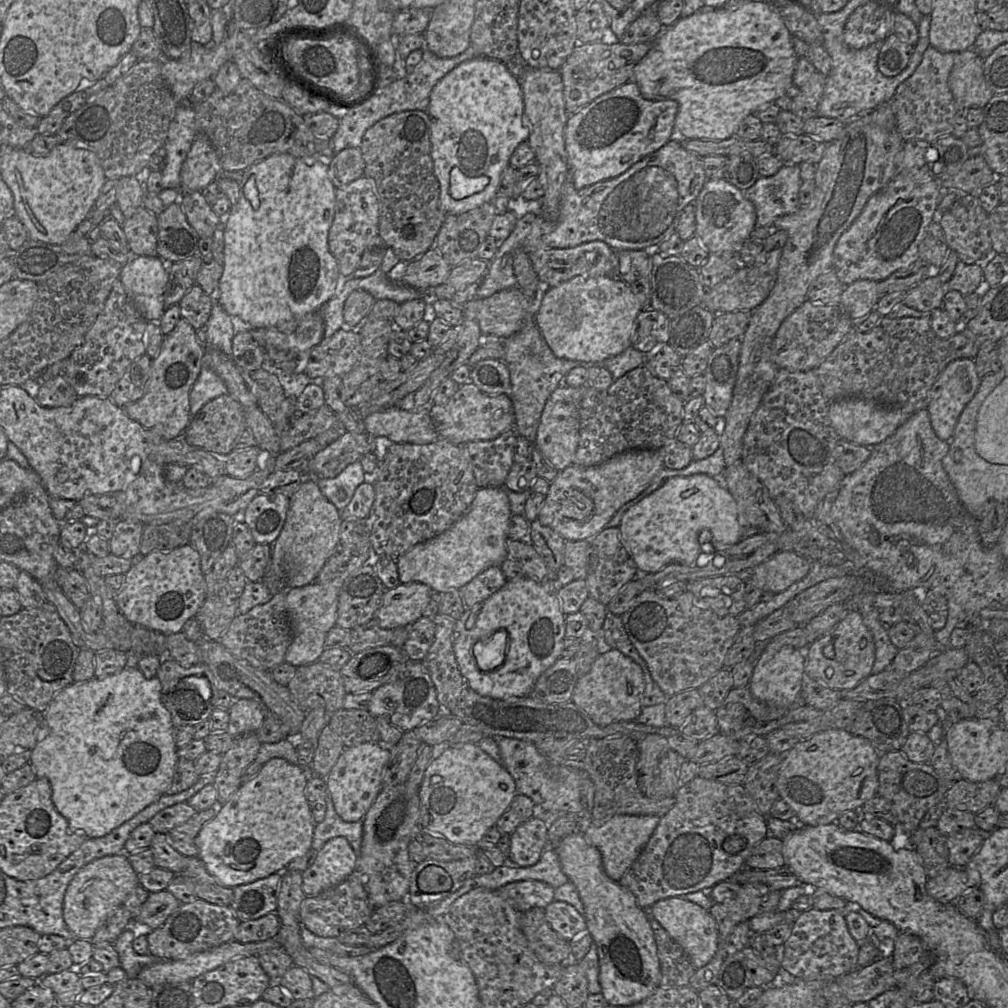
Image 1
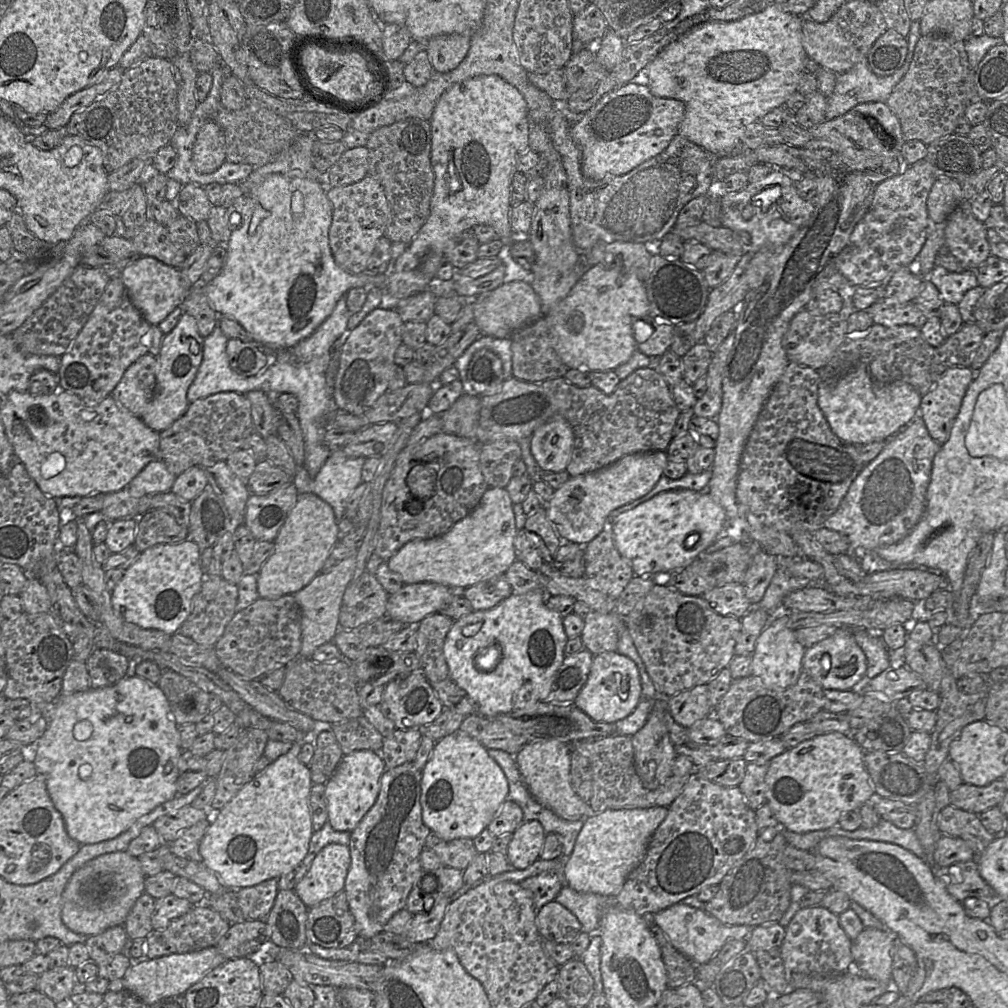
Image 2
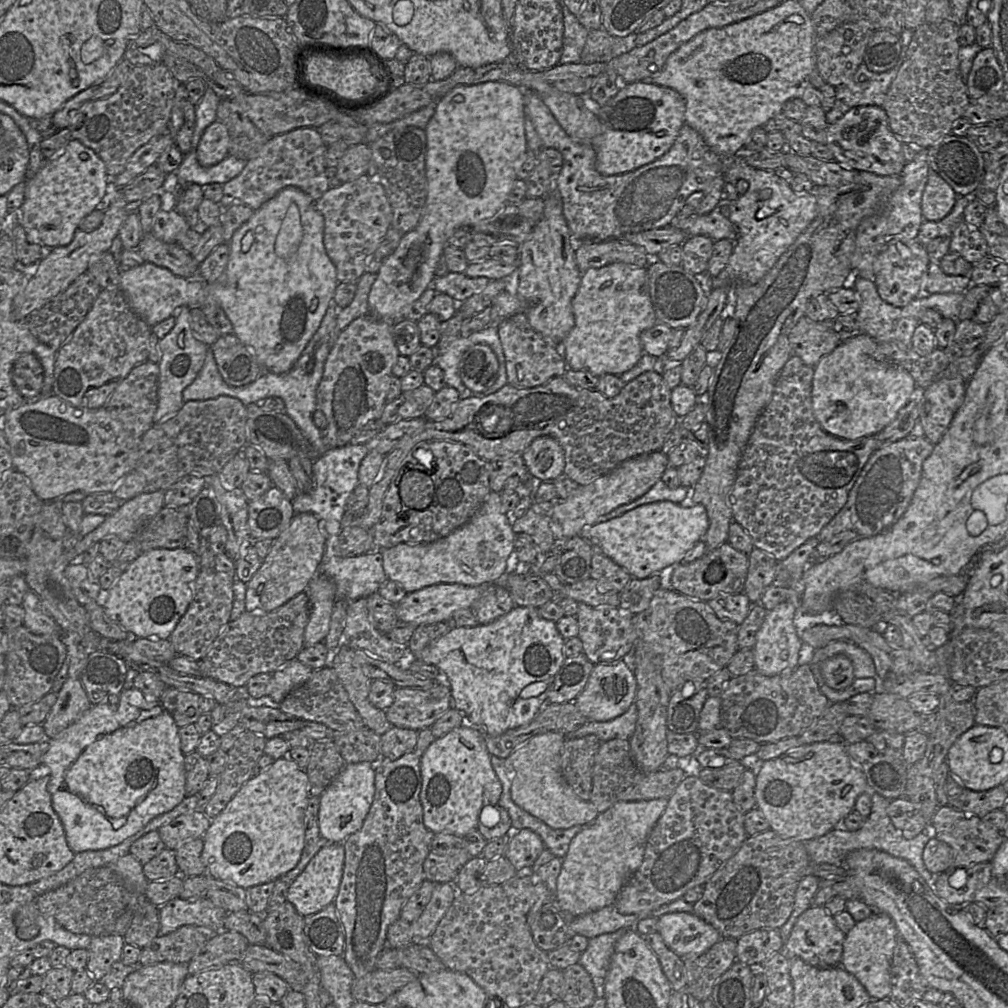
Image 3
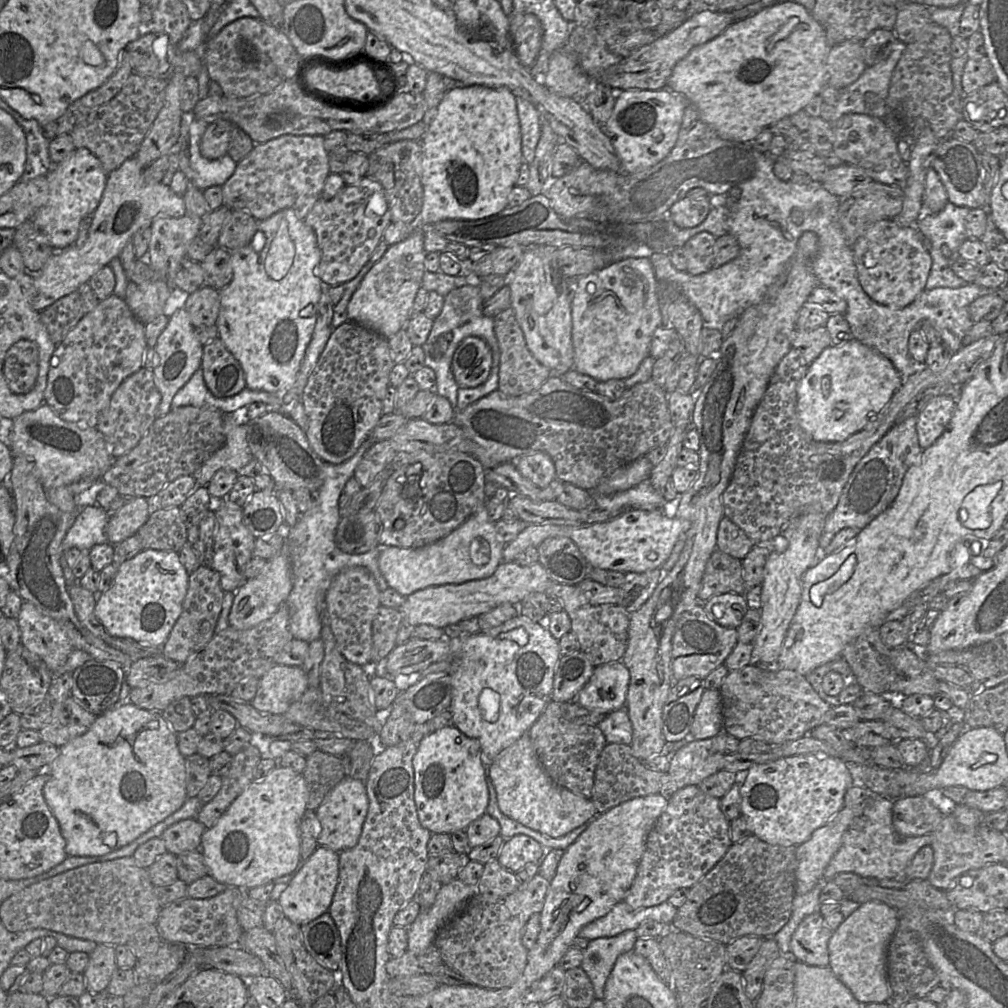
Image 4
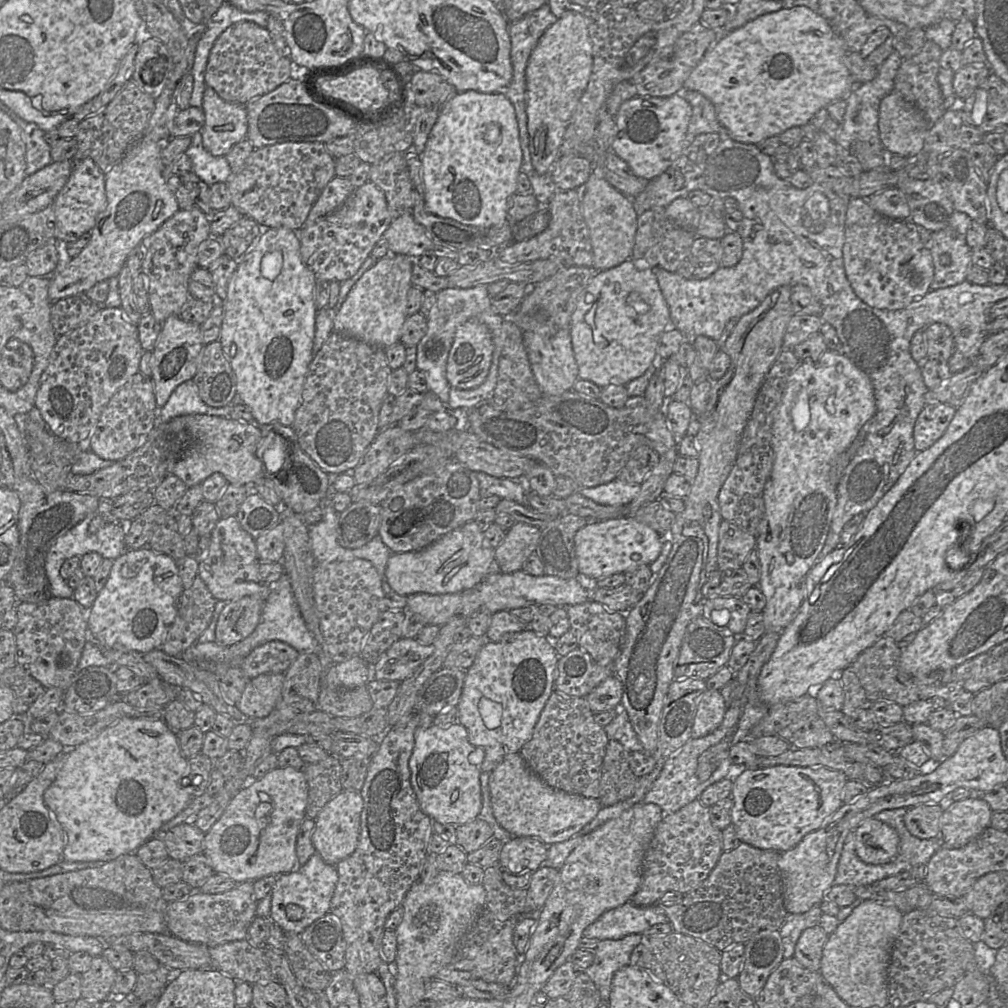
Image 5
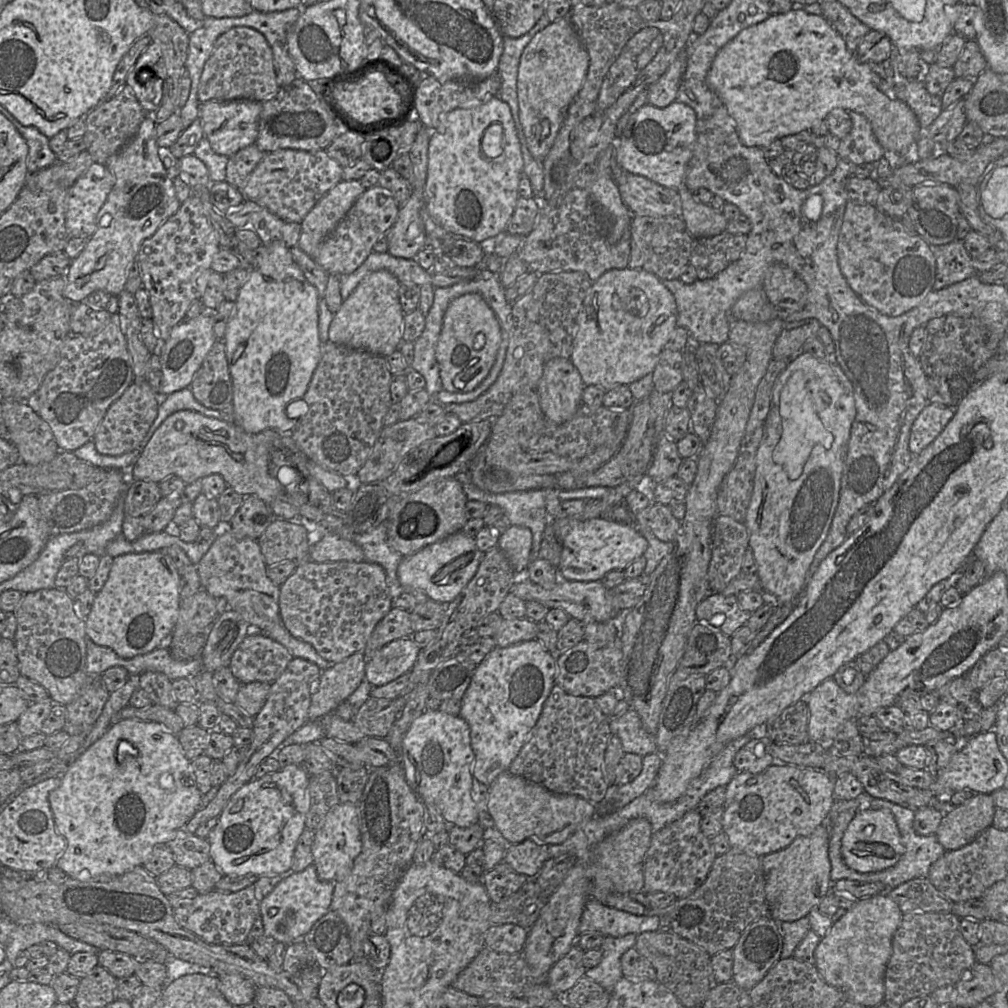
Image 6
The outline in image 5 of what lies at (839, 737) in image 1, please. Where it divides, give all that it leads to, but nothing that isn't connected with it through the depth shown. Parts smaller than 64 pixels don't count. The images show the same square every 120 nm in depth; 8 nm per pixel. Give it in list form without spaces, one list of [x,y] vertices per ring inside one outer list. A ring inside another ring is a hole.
[[[778,765],[768,768],[743,771],[733,782],[731,798],[733,807],[731,810],[731,824],[735,827],[737,838],[742,842],[762,850],[773,850],[783,853],[795,847],[805,835],[819,829],[844,803],[842,794],[845,783],[848,781],[845,774],[841,771],[832,770],[823,766],[799,767]]]

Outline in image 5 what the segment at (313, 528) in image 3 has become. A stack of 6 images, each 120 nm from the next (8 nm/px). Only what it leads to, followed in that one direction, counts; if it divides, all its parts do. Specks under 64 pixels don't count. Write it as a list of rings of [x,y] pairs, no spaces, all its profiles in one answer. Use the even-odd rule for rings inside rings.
[[[258,595],[228,602],[217,621],[215,642],[231,646],[249,636],[259,622],[264,602]]]

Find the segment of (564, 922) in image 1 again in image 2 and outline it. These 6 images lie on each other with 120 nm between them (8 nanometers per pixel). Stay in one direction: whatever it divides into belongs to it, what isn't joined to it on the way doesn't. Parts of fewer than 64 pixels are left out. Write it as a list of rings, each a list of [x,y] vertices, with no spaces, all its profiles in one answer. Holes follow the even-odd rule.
[[[551,901],[535,917],[539,934],[546,940],[571,944],[582,932],[578,918],[562,904]]]

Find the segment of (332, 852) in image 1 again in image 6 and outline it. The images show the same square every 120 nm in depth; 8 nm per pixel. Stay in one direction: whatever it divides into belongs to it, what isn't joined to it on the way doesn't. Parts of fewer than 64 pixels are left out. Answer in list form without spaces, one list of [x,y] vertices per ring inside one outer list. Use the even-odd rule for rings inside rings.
[[[314,864],[281,879],[260,901],[264,935],[285,945],[302,940],[314,923],[331,910],[334,889],[334,881],[322,881],[318,878]]]

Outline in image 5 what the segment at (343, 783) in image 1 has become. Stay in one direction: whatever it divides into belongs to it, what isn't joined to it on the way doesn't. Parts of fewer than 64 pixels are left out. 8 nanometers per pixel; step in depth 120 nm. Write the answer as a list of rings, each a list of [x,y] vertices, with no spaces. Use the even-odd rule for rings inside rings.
[[[343,789],[322,808],[315,818],[312,843],[316,852],[321,855],[327,864],[337,865],[357,848],[363,805],[364,802],[360,791]]]

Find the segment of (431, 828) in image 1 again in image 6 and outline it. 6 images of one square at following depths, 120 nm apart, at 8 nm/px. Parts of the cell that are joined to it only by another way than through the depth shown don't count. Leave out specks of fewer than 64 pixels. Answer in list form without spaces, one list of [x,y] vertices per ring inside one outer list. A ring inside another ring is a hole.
[[[440,709],[424,711],[415,719],[400,748],[407,783],[422,802],[437,808],[449,826],[470,827],[478,823],[477,807],[472,799],[474,759],[469,724],[460,715],[452,716]]]

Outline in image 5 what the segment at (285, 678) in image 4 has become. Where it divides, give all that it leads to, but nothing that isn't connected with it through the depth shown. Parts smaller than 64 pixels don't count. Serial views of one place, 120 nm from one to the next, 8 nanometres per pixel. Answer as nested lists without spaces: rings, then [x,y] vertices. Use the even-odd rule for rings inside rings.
[[[260,674],[250,679],[236,708],[245,719],[260,719],[268,716],[281,697],[284,674]]]

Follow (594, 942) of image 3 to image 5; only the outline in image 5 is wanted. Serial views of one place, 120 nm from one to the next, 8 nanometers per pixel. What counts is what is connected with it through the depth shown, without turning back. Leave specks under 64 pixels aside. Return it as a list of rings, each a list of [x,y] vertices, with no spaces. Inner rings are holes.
[[[634,933],[621,939],[600,940],[594,950],[594,962],[584,972],[600,992],[602,1003],[608,1003],[614,974],[629,965],[634,948],[643,942],[643,935]]]

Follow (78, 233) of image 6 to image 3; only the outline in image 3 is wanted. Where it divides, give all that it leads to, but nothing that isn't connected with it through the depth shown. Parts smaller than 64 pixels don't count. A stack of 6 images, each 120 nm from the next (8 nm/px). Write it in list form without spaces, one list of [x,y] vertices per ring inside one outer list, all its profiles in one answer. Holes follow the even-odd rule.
[[[71,139],[58,155],[47,159],[36,175],[26,182],[25,199],[19,213],[15,215],[15,220],[32,236],[33,242],[51,248],[66,246],[72,241],[79,223],[100,207],[110,178],[105,163],[95,151],[80,141]]]

